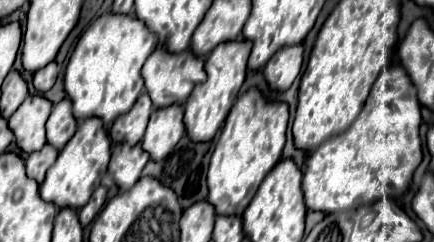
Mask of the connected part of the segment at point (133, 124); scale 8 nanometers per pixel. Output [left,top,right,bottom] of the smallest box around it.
[109,92,153,146]

